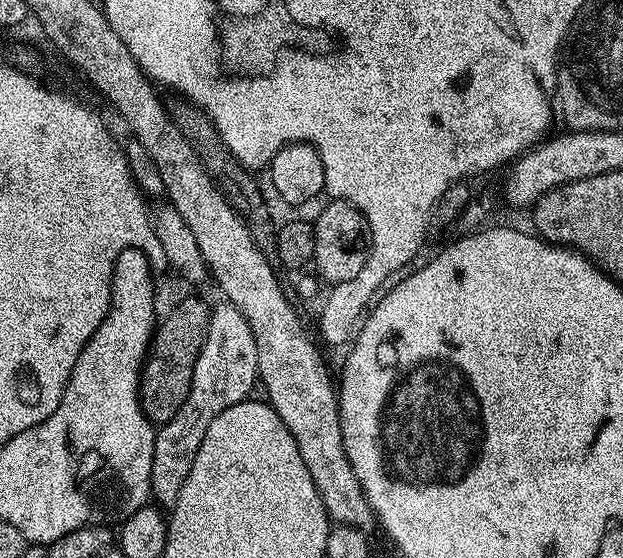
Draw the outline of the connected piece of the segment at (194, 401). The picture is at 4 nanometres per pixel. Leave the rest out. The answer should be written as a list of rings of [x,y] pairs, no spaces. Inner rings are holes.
[[[219,301],[219,304],[211,307],[209,329],[193,369],[189,397],[185,397],[185,405],[181,405],[174,417],[162,424],[155,433],[151,499],[160,508],[175,506],[181,485],[185,485],[185,477],[189,477],[189,469],[193,469],[193,457],[197,457],[197,449],[201,445],[201,437],[205,437],[205,429],[209,429],[209,421],[213,421],[217,413],[229,409],[229,405],[237,405],[248,398],[254,392],[251,390],[257,387],[258,377],[257,341],[253,341],[249,321],[245,321],[241,309],[226,301]]]

